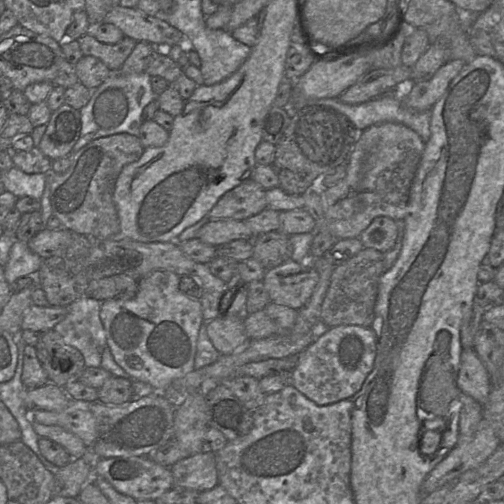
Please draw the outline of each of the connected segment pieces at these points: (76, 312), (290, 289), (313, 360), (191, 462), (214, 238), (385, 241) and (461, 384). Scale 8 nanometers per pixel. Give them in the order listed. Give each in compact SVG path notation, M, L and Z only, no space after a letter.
M83 296L67 306L67 315L53 328L65 343L81 352L86 367L100 367L102 354L107 346L106 333L100 319L101 305L102 302Z
M311 259L302 262L288 260L281 265L265 272L262 282L273 303L299 310L311 297L317 283L319 274L311 265Z
M339 325L328 328L298 354L290 384L317 405L349 399L362 387L374 366L376 341L370 327Z
M213 452L188 455L171 466L170 470L174 487L201 492L219 485Z
M209 220L197 232L196 238L214 247L234 240L253 240L253 232L244 220Z
M380 216L375 218L361 232L359 239L364 248L371 248L386 253L395 246L397 235L396 221L389 217Z
M474 348L462 349L456 385L461 392L484 405L492 389L486 367L479 359Z

